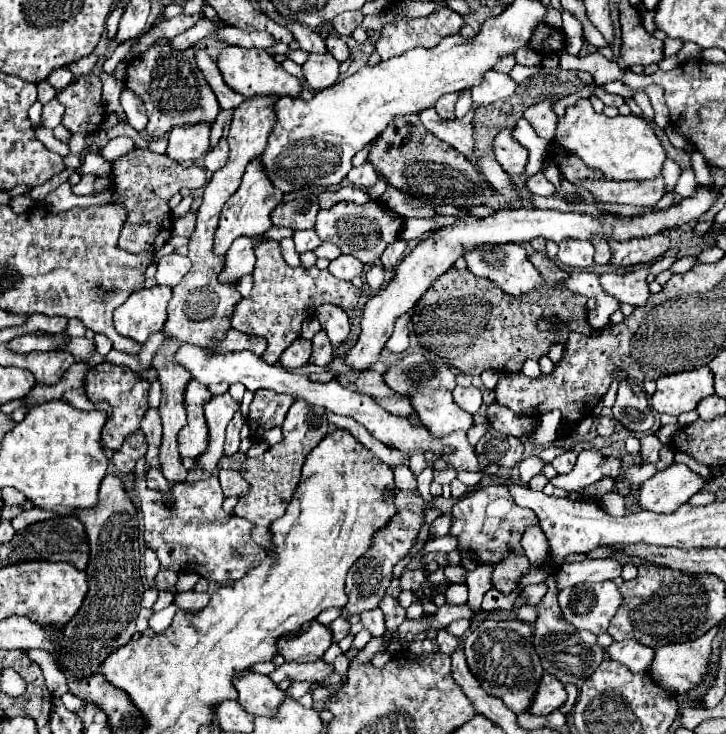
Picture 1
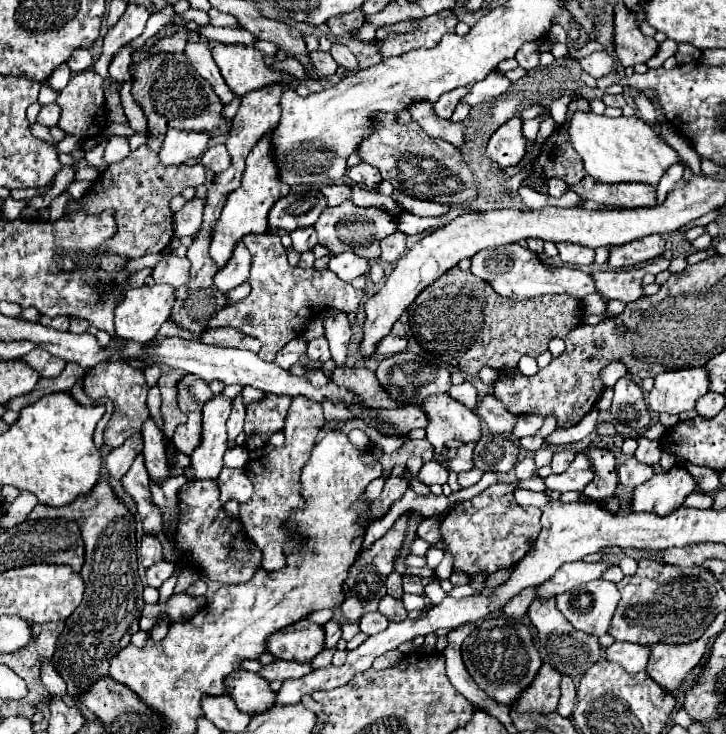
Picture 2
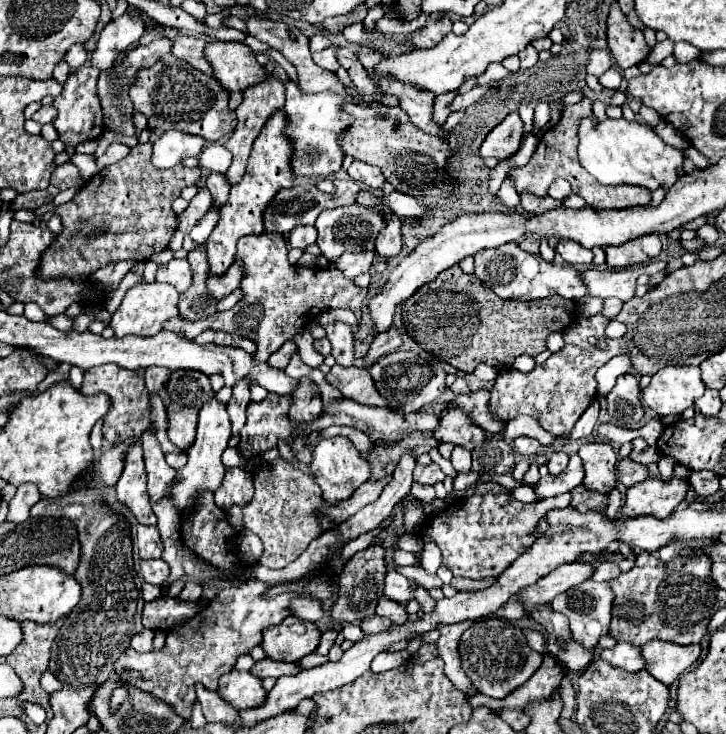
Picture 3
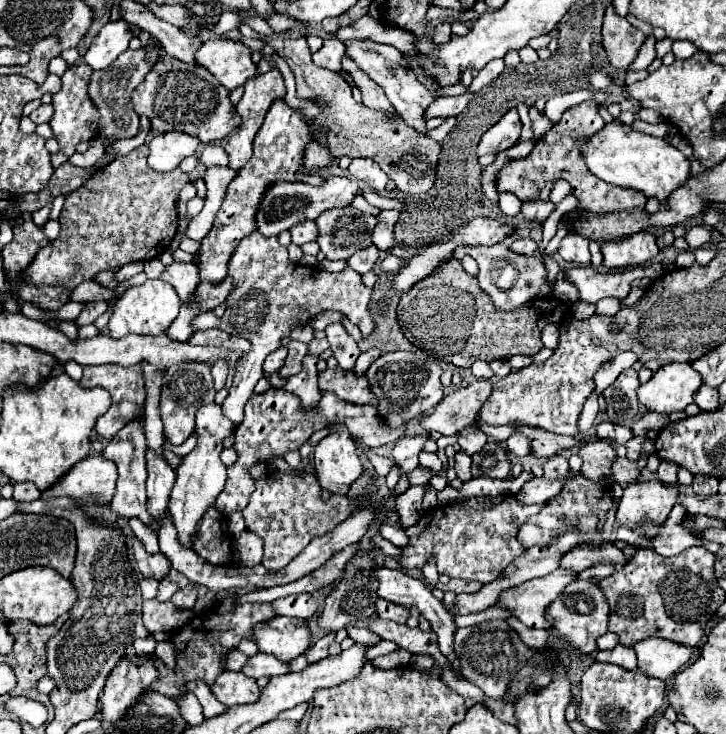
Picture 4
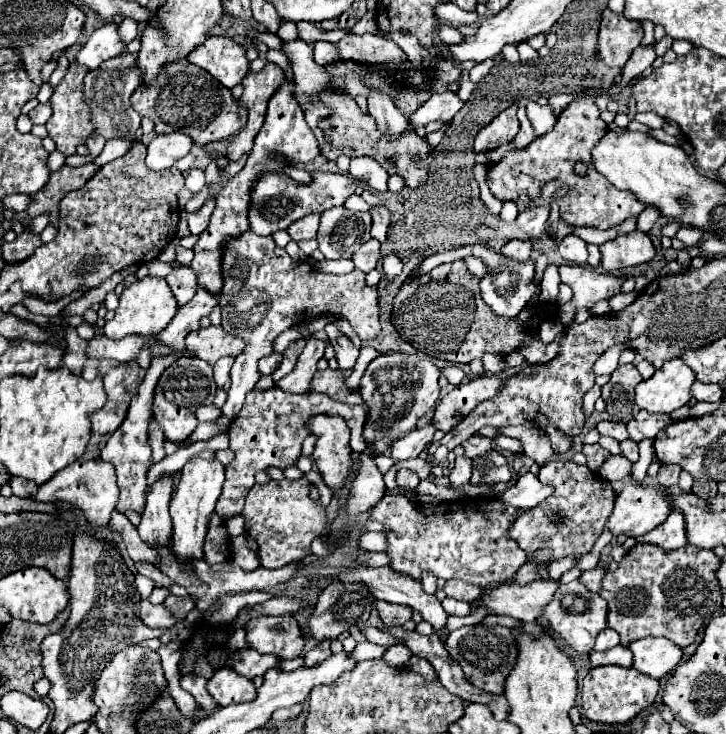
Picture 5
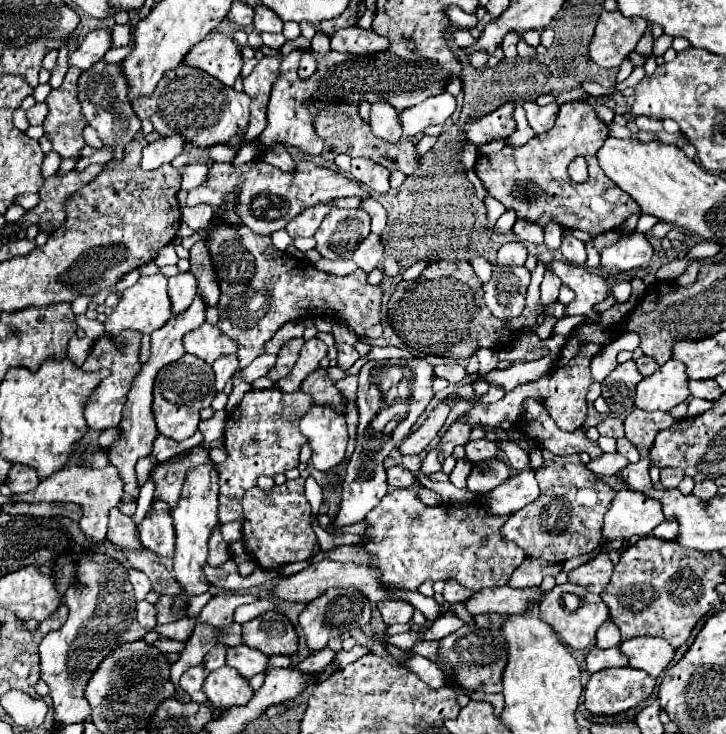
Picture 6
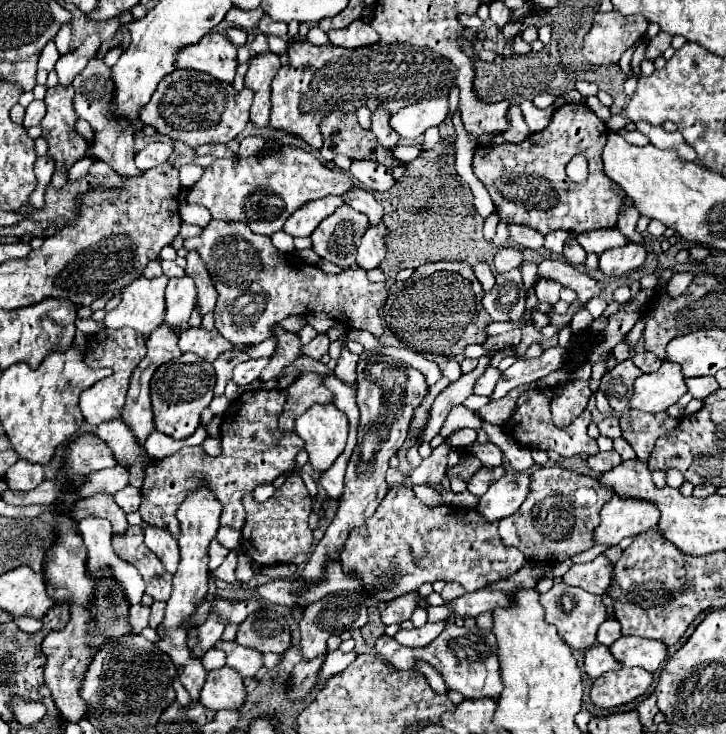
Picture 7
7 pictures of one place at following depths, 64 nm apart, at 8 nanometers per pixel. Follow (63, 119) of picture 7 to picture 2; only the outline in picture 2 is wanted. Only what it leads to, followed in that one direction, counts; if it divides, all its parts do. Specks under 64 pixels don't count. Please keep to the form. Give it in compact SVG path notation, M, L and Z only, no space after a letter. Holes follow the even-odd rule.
M88 68L82 72L72 74L68 86L64 90L60 90L56 104L60 106L62 114L58 120L58 128L62 128L68 136L76 136L76 138L96 138L104 132L106 126L106 116L104 116L104 92L102 92L102 76Z

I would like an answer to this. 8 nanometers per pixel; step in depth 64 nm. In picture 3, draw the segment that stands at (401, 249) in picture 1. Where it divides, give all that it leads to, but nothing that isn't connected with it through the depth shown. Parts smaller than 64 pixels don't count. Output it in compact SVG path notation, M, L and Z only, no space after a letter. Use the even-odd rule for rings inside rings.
M384 214L384 218L386 218L386 226L378 232L376 252L384 258L394 258L402 248L400 218L396 214Z

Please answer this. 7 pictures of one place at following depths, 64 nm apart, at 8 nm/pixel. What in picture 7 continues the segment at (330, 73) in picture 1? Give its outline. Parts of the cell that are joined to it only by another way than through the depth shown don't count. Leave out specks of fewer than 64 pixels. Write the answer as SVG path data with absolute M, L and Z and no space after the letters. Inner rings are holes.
M310 26L308 34L306 34L306 40L312 42L312 44L316 44L316 46L320 46L320 44L326 44L328 42L328 36L318 26Z

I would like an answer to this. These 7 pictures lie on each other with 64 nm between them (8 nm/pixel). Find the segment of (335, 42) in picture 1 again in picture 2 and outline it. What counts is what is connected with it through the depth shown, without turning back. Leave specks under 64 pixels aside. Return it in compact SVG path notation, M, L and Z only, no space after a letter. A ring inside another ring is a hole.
M334 44L334 46L330 48L330 54L332 54L334 60L336 60L340 66L344 66L346 70L350 70L350 72L358 72L358 60L356 60L356 56L350 52L348 46Z

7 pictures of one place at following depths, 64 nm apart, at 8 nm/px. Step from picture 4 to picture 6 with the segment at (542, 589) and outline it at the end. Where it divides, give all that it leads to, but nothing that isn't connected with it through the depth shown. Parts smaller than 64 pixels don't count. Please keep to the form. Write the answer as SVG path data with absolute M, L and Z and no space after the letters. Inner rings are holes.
M498 586L498 588L486 588L482 592L472 594L464 606L466 610L476 616L484 612L498 612L498 614L522 614L530 602L540 602L542 592L538 588L510 588L510 586Z

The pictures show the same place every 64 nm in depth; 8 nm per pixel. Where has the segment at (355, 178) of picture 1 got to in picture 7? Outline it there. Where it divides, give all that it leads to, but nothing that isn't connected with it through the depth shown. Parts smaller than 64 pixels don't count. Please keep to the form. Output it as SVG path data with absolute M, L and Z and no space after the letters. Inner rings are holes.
M352 160L350 174L366 188L366 190L390 190L394 186L392 170L376 164L372 160Z

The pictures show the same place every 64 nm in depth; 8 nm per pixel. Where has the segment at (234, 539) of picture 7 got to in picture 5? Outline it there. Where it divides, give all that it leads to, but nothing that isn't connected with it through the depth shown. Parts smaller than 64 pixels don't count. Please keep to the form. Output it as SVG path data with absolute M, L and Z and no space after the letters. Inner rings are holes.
M236 516L236 518L226 520L226 530L228 530L228 536L230 538L244 534L244 518L242 516Z

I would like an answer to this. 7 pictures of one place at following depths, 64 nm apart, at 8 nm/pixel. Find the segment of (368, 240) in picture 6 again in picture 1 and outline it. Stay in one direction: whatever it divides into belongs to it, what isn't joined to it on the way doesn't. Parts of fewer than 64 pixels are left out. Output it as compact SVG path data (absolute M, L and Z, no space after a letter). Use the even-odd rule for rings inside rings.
M340 254L338 258L330 260L330 266L328 270L340 278L340 280L352 280L354 276L362 276L364 270L366 270L366 264L362 264L360 260L356 260L354 256L350 254Z

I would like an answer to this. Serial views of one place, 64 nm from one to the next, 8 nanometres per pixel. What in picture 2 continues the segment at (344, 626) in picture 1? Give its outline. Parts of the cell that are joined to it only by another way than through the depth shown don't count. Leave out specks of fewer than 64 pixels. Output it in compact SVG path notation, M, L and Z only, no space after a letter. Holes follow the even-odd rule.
M330 620L330 622L324 626L324 630L326 630L324 648L326 648L326 650L332 650L332 648L336 648L336 642L338 642L338 640L340 640L340 636L342 636L340 624L338 624L338 622L334 622L334 620Z

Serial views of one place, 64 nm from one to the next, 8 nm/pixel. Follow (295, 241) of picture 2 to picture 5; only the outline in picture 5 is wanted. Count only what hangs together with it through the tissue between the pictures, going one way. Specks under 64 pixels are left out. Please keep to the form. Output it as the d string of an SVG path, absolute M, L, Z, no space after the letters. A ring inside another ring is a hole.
M308 214L306 218L300 218L298 222L290 224L290 226L288 226L288 234L290 234L292 240L296 240L296 242L316 238L318 222L320 222L320 214Z

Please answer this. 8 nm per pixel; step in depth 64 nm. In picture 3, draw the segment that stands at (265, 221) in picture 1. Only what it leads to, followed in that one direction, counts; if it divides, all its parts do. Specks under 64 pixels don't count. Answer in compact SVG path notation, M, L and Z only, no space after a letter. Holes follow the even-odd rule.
M280 110L278 114L274 114L274 118L270 118L270 122L266 122L262 132L254 140L246 172L242 180L232 186L226 204L220 208L220 220L206 240L206 256L212 276L222 276L232 266L236 244L242 236L264 232L262 226L264 208L280 188L290 188L294 182L294 172L290 170L290 158L294 154L294 146L290 146L290 138L286 138L284 130L286 130L286 114L282 114Z

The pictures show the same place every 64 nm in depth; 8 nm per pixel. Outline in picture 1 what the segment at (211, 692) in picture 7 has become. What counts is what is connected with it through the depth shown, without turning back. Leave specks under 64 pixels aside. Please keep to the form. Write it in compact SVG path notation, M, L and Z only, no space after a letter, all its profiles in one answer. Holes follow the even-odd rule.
M250 670L234 676L234 688L238 690L238 704L254 716L274 716L286 698L270 678Z

